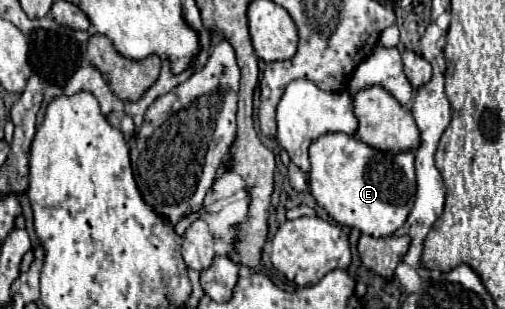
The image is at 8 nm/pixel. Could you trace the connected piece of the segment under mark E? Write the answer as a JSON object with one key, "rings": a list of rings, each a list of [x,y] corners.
{"rings":[[[324,134],[310,146],[310,194],[316,204],[322,206],[338,224],[358,228],[368,236],[392,236],[408,218],[414,196],[416,196],[416,174],[414,174],[414,152],[388,154],[374,150],[362,140],[346,134]]]}

